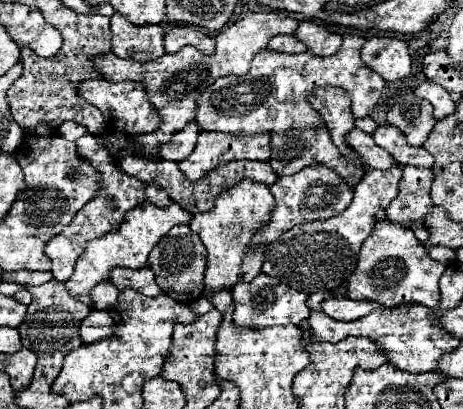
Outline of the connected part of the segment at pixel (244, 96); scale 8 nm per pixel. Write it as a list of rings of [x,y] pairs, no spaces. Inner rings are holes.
[[[347,35],[335,55],[317,57],[311,53],[275,53],[261,51],[251,61],[251,69],[243,77],[217,79],[197,103],[197,125],[201,131],[219,131],[229,135],[257,135],[257,133],[283,133],[291,127],[319,127],[321,115],[307,103],[307,95],[315,87],[341,87],[351,95],[353,117],[367,117],[377,99],[381,97],[385,81],[371,69],[367,69],[359,57],[365,43],[361,35]]]

